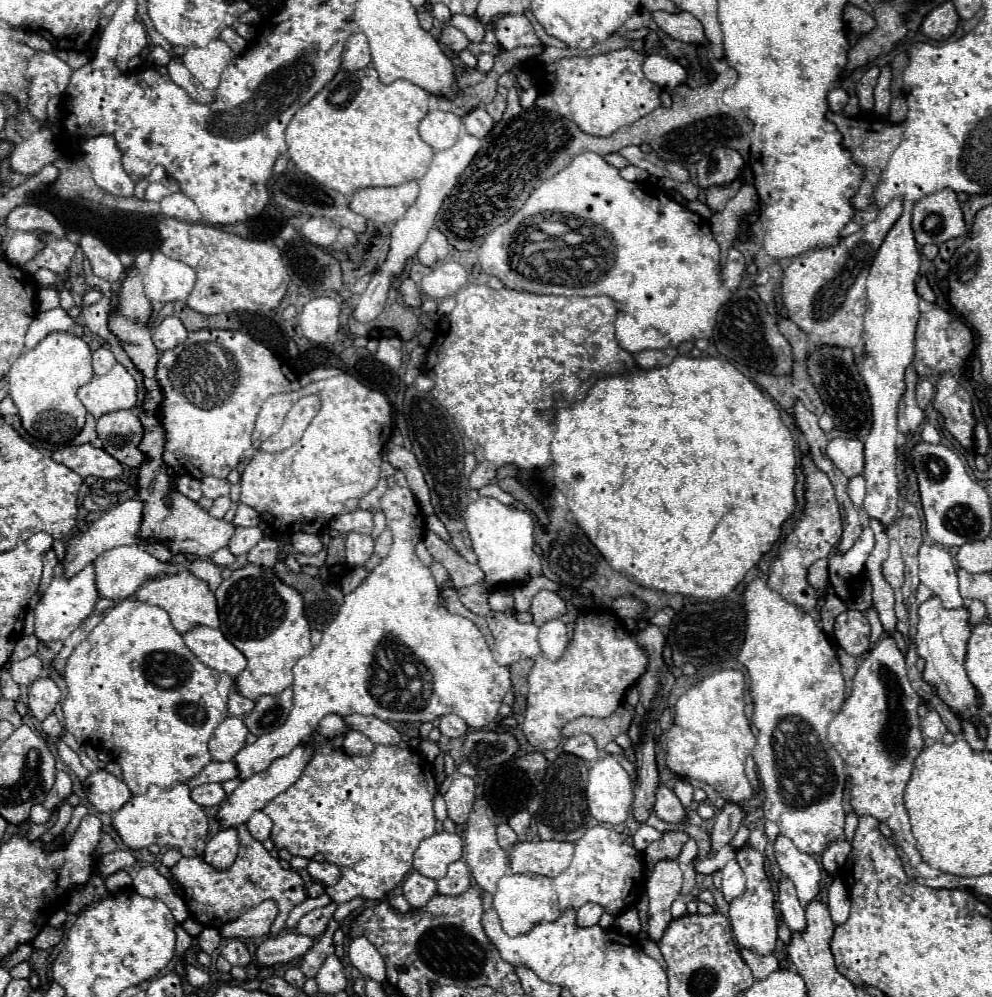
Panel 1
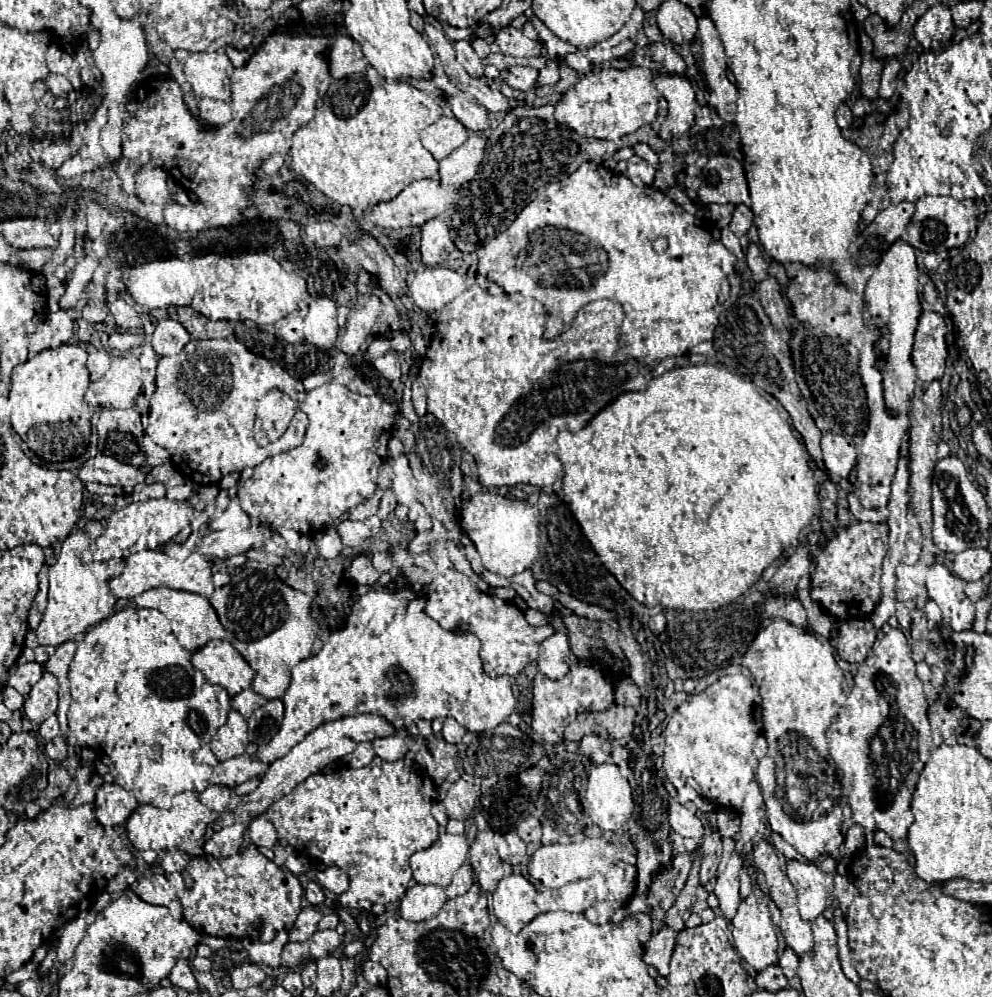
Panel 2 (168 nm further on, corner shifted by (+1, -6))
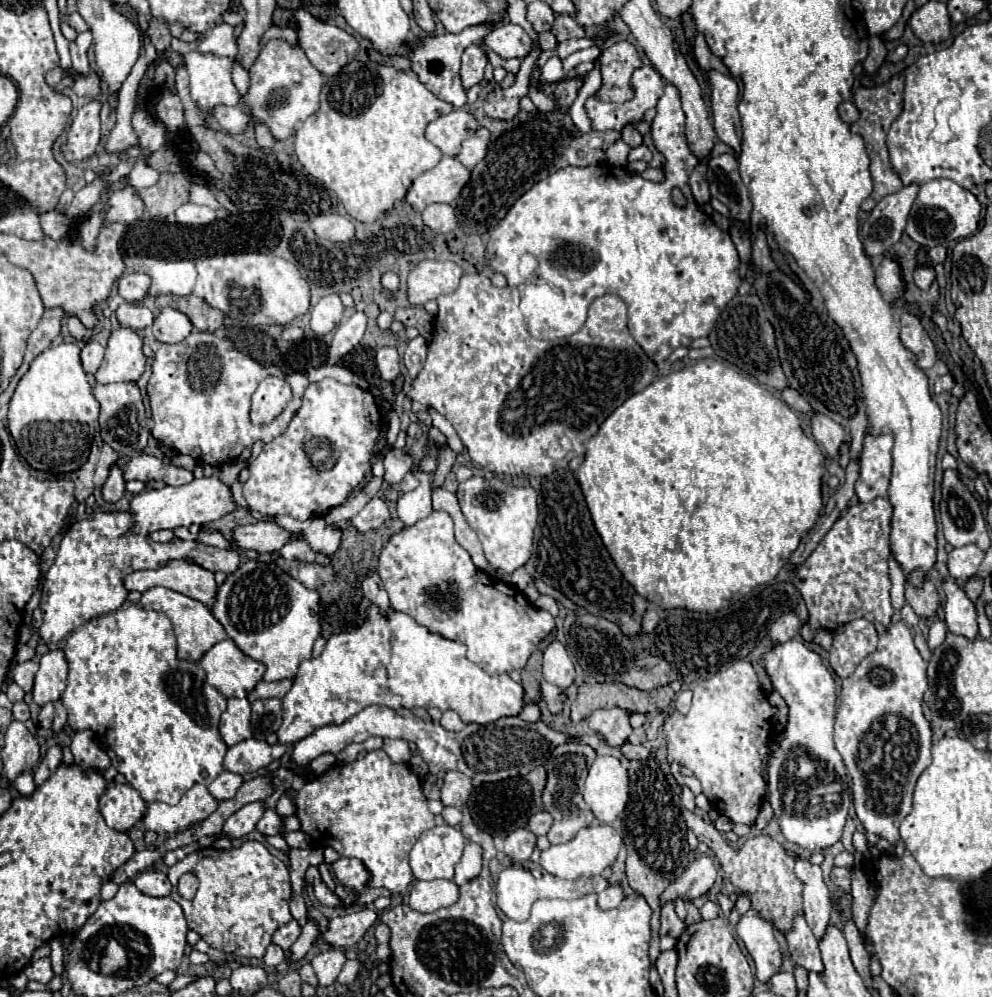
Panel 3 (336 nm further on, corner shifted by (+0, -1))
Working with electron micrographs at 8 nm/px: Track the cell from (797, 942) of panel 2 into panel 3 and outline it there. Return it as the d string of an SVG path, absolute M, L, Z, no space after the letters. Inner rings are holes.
M803 914L795 916L793 928L791 928L791 932L785 934L785 938L787 938L793 962L797 962L799 966L803 966L805 970L823 972L823 964L821 964L821 954L819 954L819 948L817 948L817 940L815 940L811 928L807 926Z

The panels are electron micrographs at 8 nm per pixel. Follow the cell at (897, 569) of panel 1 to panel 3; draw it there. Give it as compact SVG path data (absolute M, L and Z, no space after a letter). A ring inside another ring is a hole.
M907 580L905 586L905 600L911 604L917 616L931 616L939 606L939 594L931 580L923 580L923 586L915 586Z

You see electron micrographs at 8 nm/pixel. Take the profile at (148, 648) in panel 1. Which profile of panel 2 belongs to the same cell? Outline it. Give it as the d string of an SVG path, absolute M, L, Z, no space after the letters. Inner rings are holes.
M126 607L122 611L110 613L106 619L102 619L98 625L94 625L82 639L82 643L78 645L78 651L74 655L74 663L70 667L70 693L72 693L72 703L68 709L68 729L70 729L70 737L74 739L74 743L80 747L80 735L102 735L102 749L104 753L112 759L114 765L114 779L116 785L120 785L122 789L130 791L138 803L150 803L154 807L162 807L162 809L170 809L170 799L182 791L196 791L202 793L208 785L210 785L210 777L214 767L218 765L218 757L212 753L208 739L216 735L216 731L226 723L228 719L228 707L230 707L230 697L228 693L218 687L218 685L210 685L204 675L200 671L196 671L190 663L190 653L180 647L180 643L176 641L172 629L170 629L170 621L156 609L142 609L142 607Z

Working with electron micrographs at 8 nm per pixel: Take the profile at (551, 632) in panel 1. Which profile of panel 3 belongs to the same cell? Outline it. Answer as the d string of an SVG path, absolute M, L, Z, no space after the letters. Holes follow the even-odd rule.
M553 640L543 652L543 678L559 688L569 688L575 680L575 668L571 656L559 640Z

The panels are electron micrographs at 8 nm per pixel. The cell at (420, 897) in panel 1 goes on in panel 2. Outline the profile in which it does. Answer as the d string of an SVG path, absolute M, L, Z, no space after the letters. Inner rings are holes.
M414 883L400 903L400 915L408 921L426 921L436 917L446 901L446 891L438 885Z

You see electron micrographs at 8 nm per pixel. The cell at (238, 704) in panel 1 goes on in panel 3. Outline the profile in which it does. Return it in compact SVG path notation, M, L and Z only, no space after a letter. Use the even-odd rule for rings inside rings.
M281 680L281 682L259 682L251 694L247 696L249 702L255 700L263 700L263 698L283 698L287 694L287 690L291 688L291 680Z

